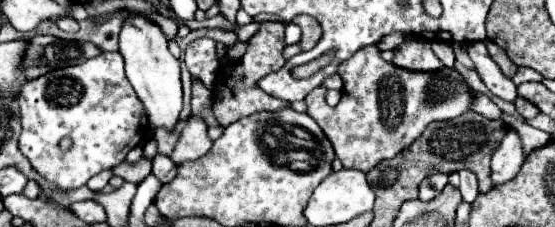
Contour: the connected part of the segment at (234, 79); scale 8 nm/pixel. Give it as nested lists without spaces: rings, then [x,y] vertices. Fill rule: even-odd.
[[[263,22],[261,28],[255,32],[255,36],[251,36],[249,40],[249,48],[243,56],[241,62],[231,64],[227,68],[221,68],[219,72],[219,82],[215,86],[215,94],[217,94],[217,102],[213,106],[213,114],[217,118],[217,122],[225,128],[231,122],[243,118],[243,116],[251,116],[255,112],[275,112],[281,108],[287,108],[289,104],[283,100],[277,100],[273,96],[265,96],[263,90],[257,88],[257,80],[271,74],[271,70],[279,70],[285,64],[283,58],[283,34],[285,34],[285,26],[279,22]]]

